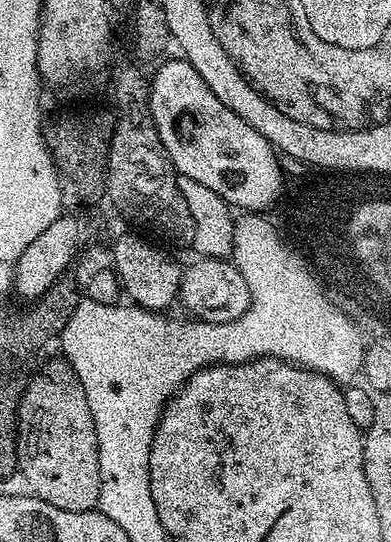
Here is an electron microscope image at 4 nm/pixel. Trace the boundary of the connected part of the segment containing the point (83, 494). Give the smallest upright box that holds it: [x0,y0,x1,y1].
[17,358,99,512]

